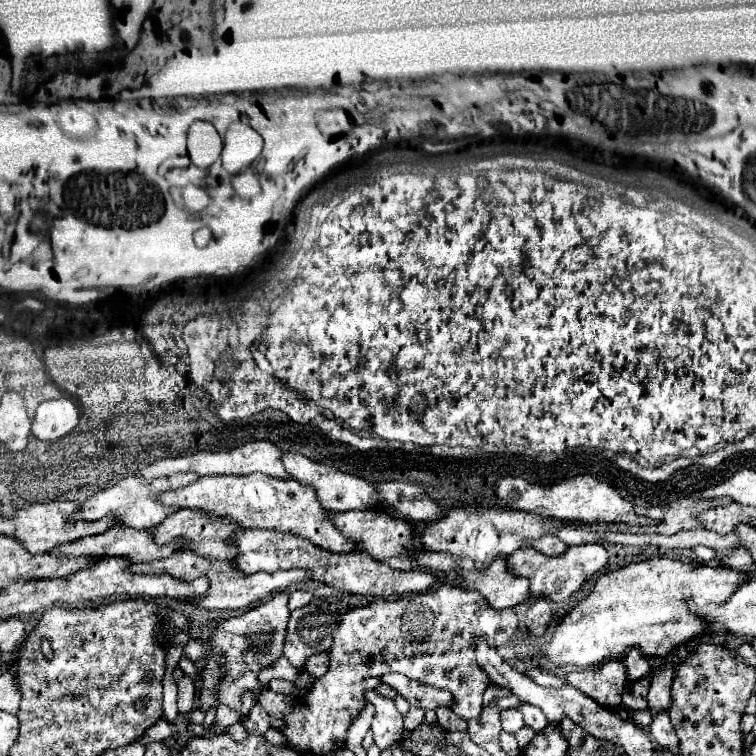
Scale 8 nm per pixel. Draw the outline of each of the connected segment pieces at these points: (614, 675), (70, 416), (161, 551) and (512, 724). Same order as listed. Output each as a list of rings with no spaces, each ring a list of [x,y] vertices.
[[[623,661],[606,662],[598,668],[570,672],[566,680],[600,706],[618,708],[622,704],[620,696],[626,686],[626,666]]]
[[[58,398],[42,402],[32,422],[32,434],[40,440],[54,442],[70,434],[78,426],[78,422],[80,422],[80,412],[72,400]]]
[[[116,524],[98,536],[86,536],[72,544],[62,544],[54,552],[72,556],[126,556],[134,562],[152,562],[170,556],[174,550],[180,550],[180,540],[158,546],[152,530],[136,530]]]
[[[516,708],[502,710],[500,718],[502,718],[502,730],[506,730],[506,732],[514,734],[516,730],[520,730],[524,726],[524,718],[522,718],[522,714]]]

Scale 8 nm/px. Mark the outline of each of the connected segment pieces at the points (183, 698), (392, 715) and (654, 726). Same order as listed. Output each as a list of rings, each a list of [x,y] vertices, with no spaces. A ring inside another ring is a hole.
[[[184,676],[184,678],[178,682],[178,712],[180,712],[180,714],[192,712],[194,696],[196,696],[196,684],[194,684],[188,676]]]
[[[368,690],[366,698],[376,708],[376,716],[372,720],[372,732],[374,732],[376,746],[384,750],[384,748],[398,744],[404,736],[404,724],[402,724],[402,714],[396,710],[394,702],[390,698],[378,696],[374,690]]]
[[[650,708],[652,712],[652,724],[650,724],[650,736],[654,738],[654,742],[662,748],[676,748],[678,746],[678,738],[674,736],[674,728],[670,724],[668,718],[668,710],[658,710],[658,708]]]

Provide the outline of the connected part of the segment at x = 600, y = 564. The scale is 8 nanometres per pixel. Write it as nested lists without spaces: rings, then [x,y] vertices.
[[[582,544],[582,546],[568,546],[566,552],[558,556],[544,556],[534,548],[520,548],[508,556],[510,572],[524,576],[530,580],[532,596],[548,596],[552,602],[562,602],[574,592],[580,590],[582,582],[590,576],[598,574],[608,564],[608,552],[602,544]]]

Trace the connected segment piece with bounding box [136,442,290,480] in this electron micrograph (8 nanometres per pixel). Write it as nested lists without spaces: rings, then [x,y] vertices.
[[[248,442],[244,446],[226,450],[226,452],[192,452],[186,456],[170,456],[170,458],[160,458],[158,462],[140,468],[136,474],[144,476],[146,480],[152,478],[170,477],[177,473],[193,472],[199,476],[214,476],[214,474],[232,474],[232,476],[246,476],[246,474],[254,474],[254,472],[262,472],[266,476],[274,476],[274,478],[282,478],[288,480],[290,474],[286,472],[284,464],[282,464],[282,454],[284,450],[278,448],[272,442]]]

